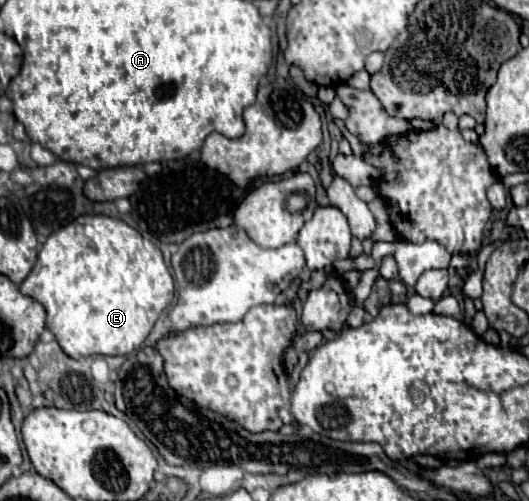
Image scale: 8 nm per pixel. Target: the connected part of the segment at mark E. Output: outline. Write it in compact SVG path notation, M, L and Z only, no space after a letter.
M81 215L49 235L37 255L35 267L21 283L21 293L45 307L47 329L69 357L81 359L89 355L129 355L139 349L163 309L173 301L175 281L163 261L161 249L149 239L143 239L125 221L107 215Z

